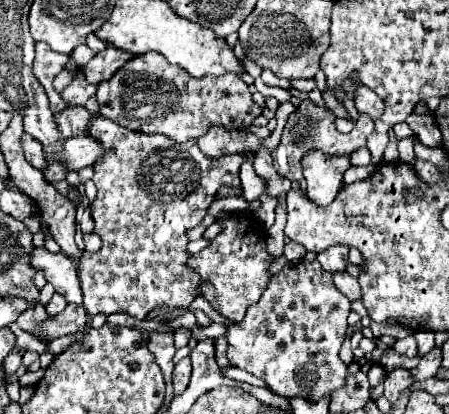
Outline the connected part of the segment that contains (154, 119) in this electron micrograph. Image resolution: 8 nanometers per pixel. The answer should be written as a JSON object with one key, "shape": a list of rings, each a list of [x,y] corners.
{"shape":[[[152,52],[130,58],[108,82],[100,82],[98,104],[104,118],[110,118],[124,128],[146,134],[164,134],[174,142],[200,138],[212,126],[228,126],[228,130],[248,126],[262,112],[252,100],[248,84],[238,76],[188,78],[180,66],[172,66],[170,62],[164,62],[160,54]]]}

